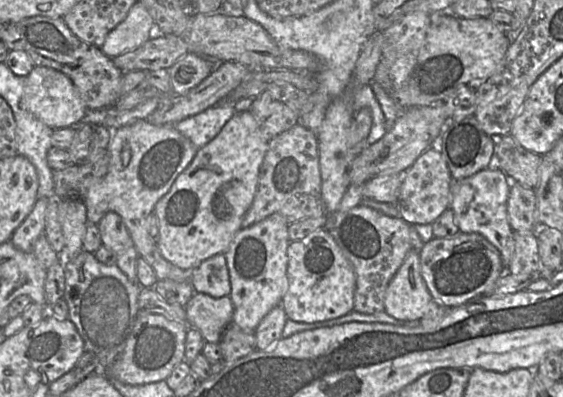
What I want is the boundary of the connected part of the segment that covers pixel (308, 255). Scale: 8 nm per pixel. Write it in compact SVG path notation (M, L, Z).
M318 229L299 241L290 241L287 257L287 290L280 306L288 319L313 323L339 318L354 311L355 271L326 229Z

